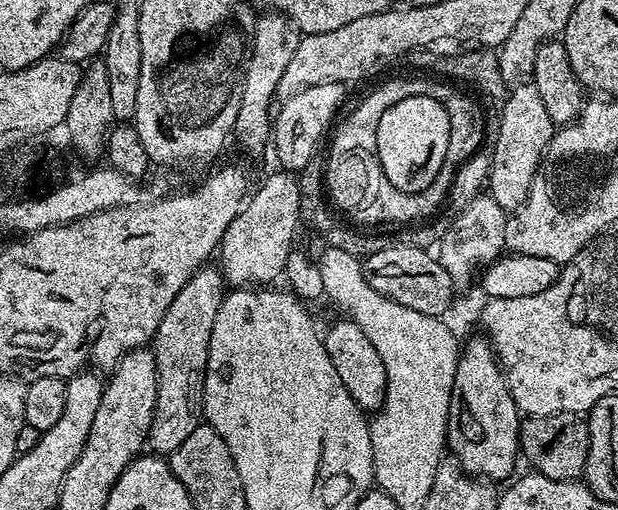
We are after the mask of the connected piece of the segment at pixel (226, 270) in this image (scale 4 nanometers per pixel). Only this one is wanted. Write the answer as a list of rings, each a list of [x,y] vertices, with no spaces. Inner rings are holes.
[[[278,172],[267,176],[258,189],[256,186],[221,238],[217,250],[221,259],[219,269],[230,286],[269,285],[284,276],[287,257],[295,245],[295,231],[299,228],[301,186],[294,174]]]

